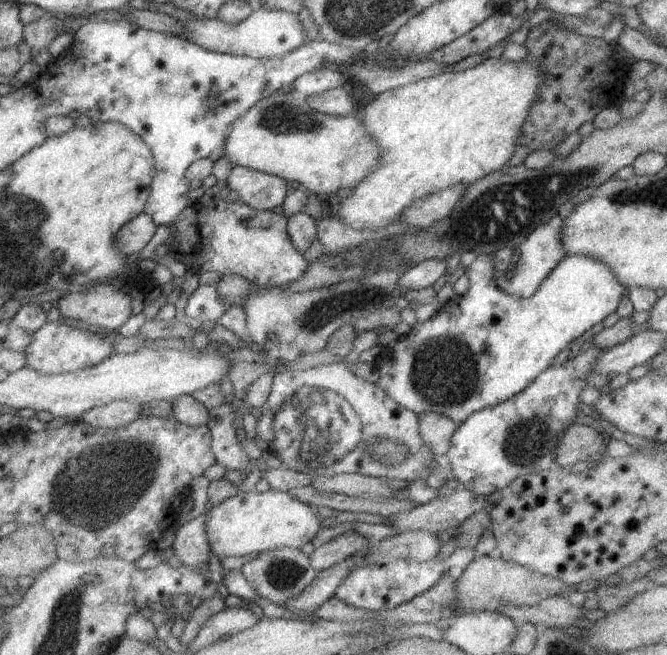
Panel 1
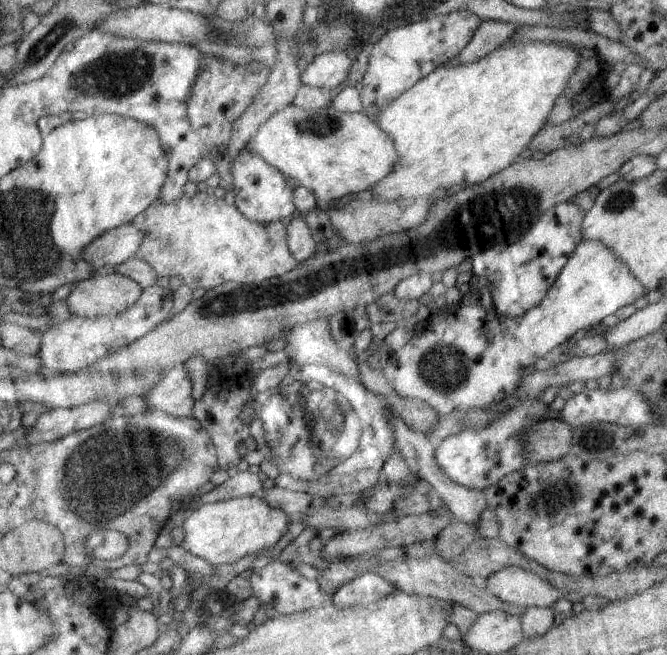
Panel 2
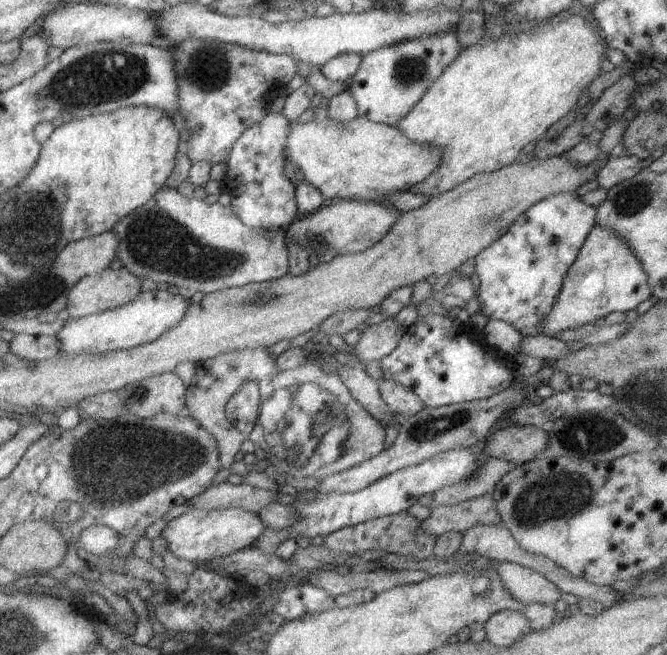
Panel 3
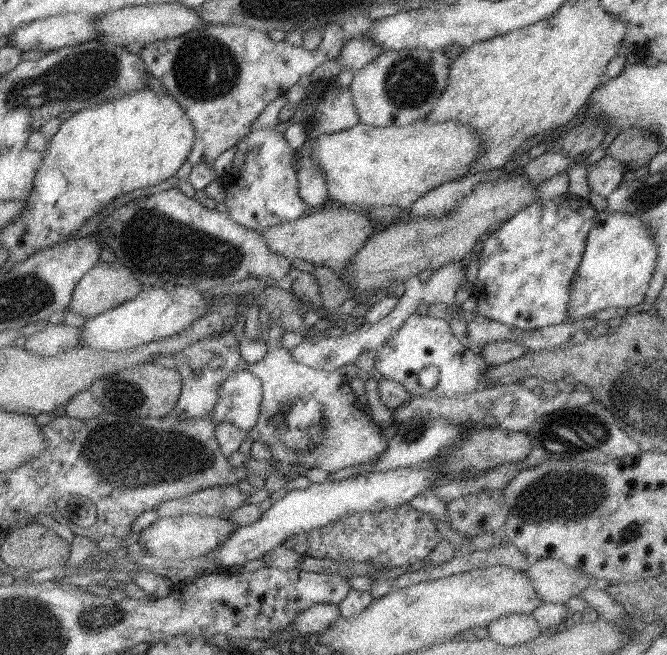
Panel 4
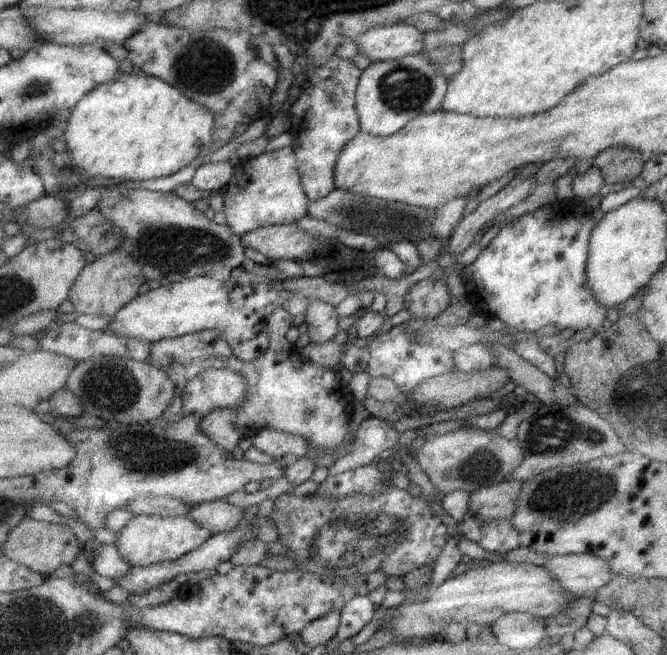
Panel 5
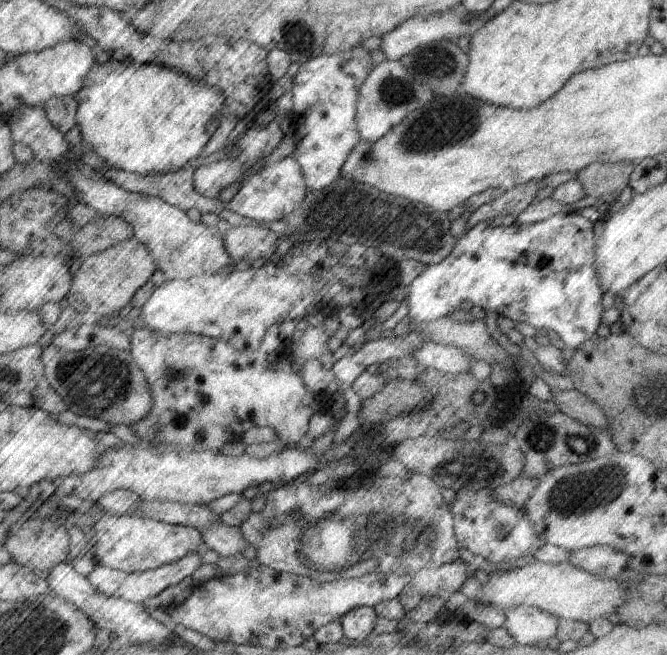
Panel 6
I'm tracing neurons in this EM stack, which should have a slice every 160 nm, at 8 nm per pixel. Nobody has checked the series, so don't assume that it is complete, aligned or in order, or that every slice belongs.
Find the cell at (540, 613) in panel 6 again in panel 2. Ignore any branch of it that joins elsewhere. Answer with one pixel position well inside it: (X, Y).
(493, 634)

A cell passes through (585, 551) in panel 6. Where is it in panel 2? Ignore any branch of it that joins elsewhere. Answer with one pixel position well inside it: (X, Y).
(514, 586)

